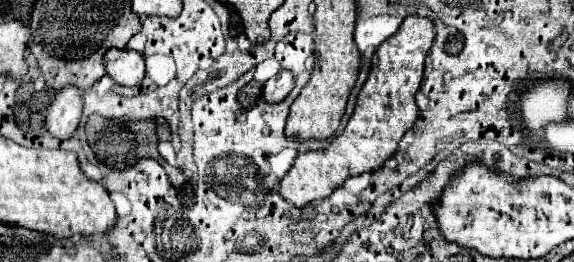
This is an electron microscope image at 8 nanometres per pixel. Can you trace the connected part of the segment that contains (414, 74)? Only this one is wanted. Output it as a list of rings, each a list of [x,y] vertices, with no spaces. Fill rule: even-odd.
[[[407,16],[399,30],[375,50],[371,58],[369,78],[359,92],[355,112],[347,122],[343,134],[337,136],[325,150],[297,154],[293,168],[279,184],[279,194],[285,200],[301,208],[313,200],[327,198],[347,178],[379,170],[383,162],[395,154],[401,136],[411,130],[415,120],[419,118],[415,92],[419,90],[425,56],[429,54],[433,40],[435,32],[429,18]]]

